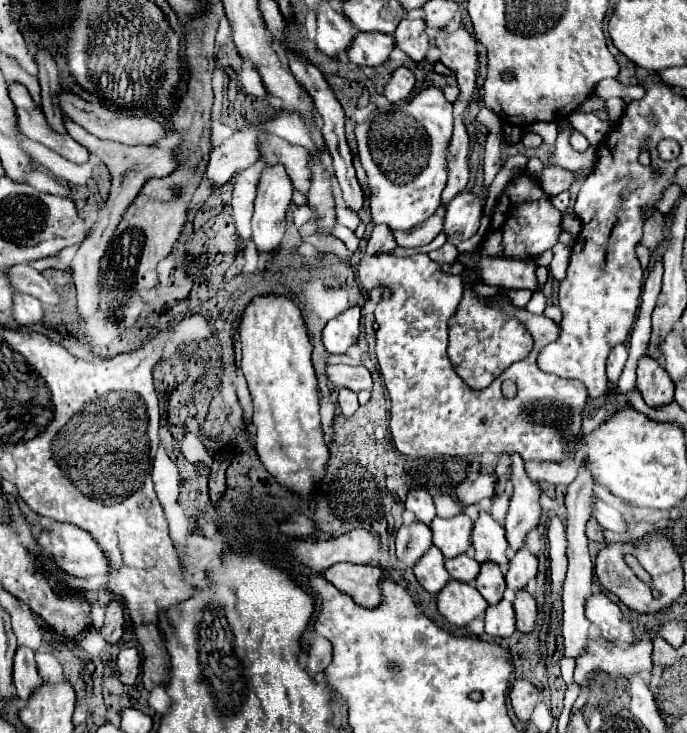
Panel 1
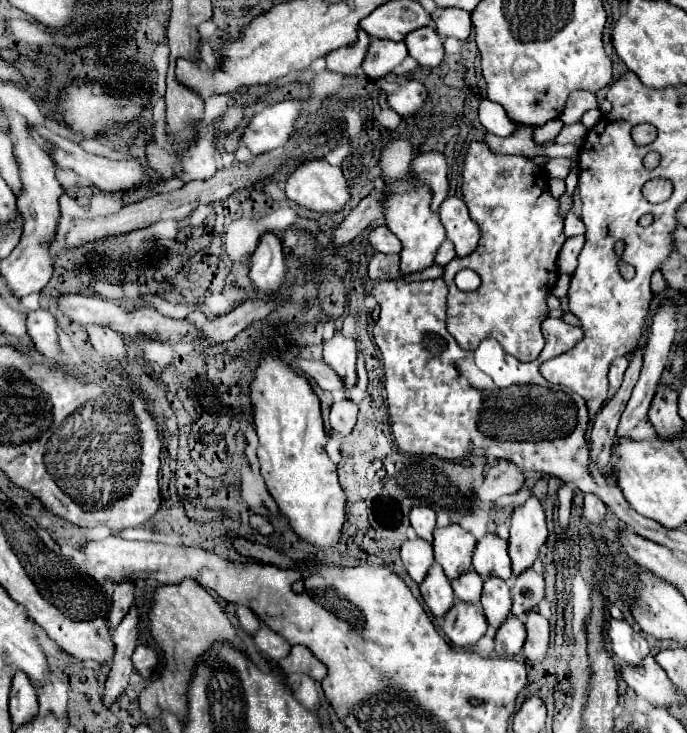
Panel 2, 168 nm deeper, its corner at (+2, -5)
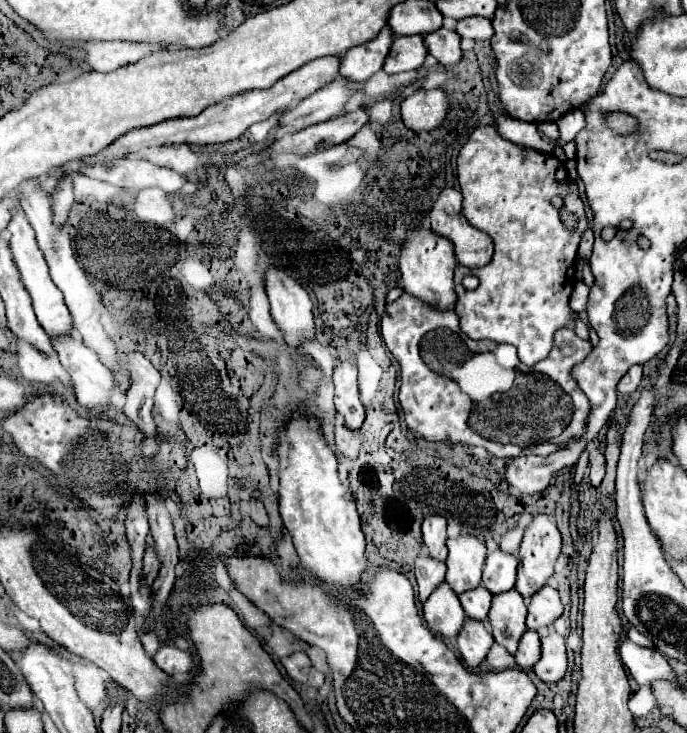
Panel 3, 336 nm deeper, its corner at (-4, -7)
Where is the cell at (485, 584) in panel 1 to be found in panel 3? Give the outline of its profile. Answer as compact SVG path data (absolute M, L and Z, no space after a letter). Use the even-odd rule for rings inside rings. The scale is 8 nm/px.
M508 590L492 598L488 622L492 626L494 640L502 644L510 654L516 652L518 640L526 630L526 602L518 590Z

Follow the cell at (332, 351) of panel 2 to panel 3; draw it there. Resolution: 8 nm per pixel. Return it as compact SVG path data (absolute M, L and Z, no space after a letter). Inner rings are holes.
M340 360L334 368L334 406L344 414L346 424L358 430L364 422L364 406L360 402L358 382L356 382L356 364L350 360Z

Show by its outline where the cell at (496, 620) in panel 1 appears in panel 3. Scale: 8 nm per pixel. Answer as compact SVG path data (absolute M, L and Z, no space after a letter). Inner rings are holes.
M526 630L518 642L518 650L514 654L514 660L520 668L532 668L536 664L540 656L540 640L538 640L538 632L534 630Z

